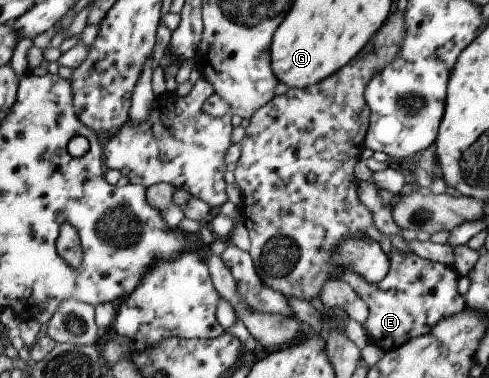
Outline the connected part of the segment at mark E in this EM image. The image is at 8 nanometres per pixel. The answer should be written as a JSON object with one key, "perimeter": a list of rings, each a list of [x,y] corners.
{"perimeter":[[[394,248],[388,255],[388,272],[380,282],[367,284],[365,280],[346,268],[339,269],[338,276],[351,286],[351,289],[361,300],[364,300],[368,308],[369,316],[363,323],[364,335],[369,336],[370,343],[385,350],[398,348],[405,344],[407,340],[413,340],[417,336],[427,334],[439,320],[443,320],[445,316],[453,316],[453,314],[457,314],[465,308],[463,295],[459,295],[456,288],[459,275],[452,268],[447,268],[439,262],[421,259],[412,253],[401,254],[399,250]]]}

